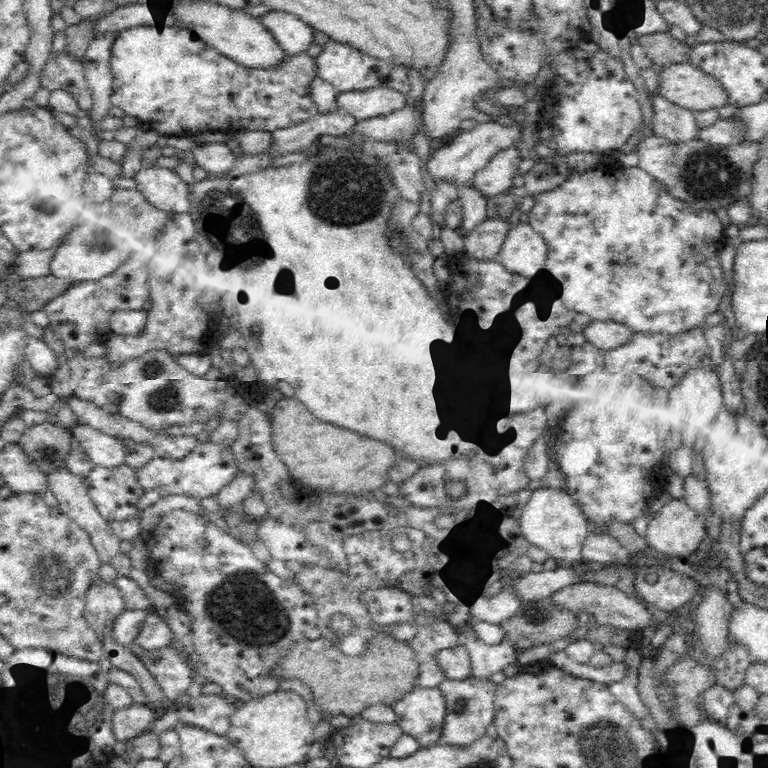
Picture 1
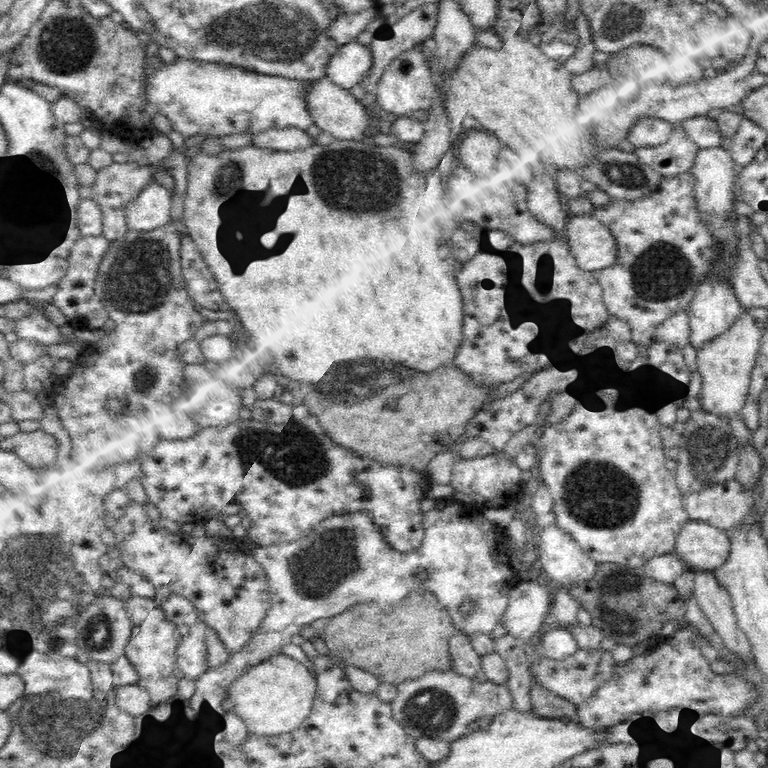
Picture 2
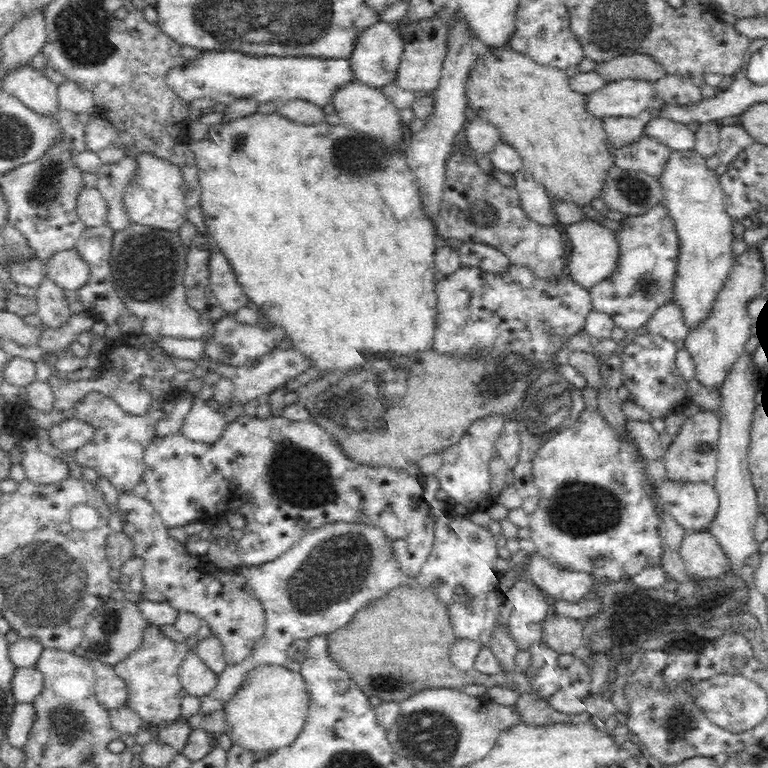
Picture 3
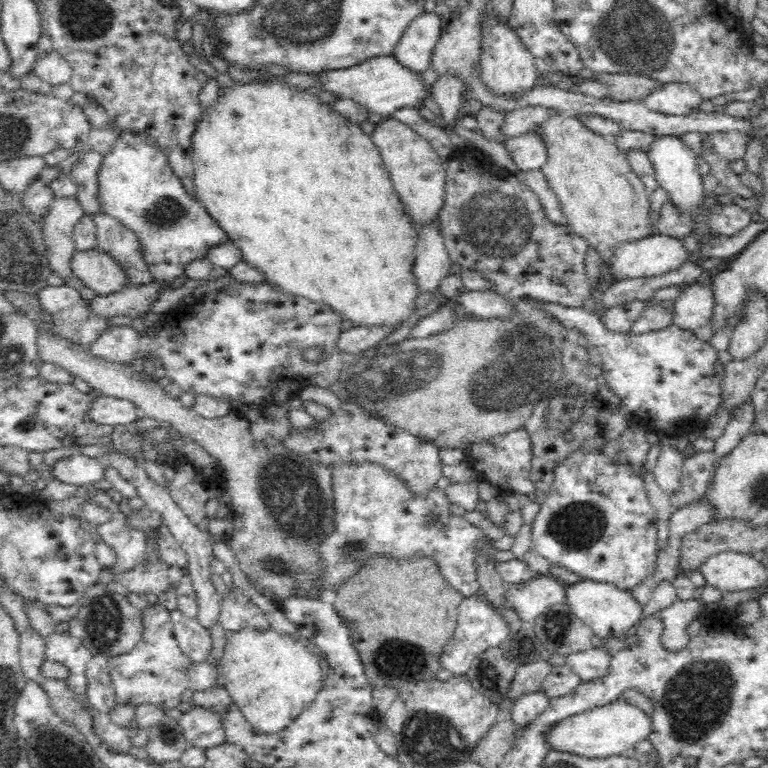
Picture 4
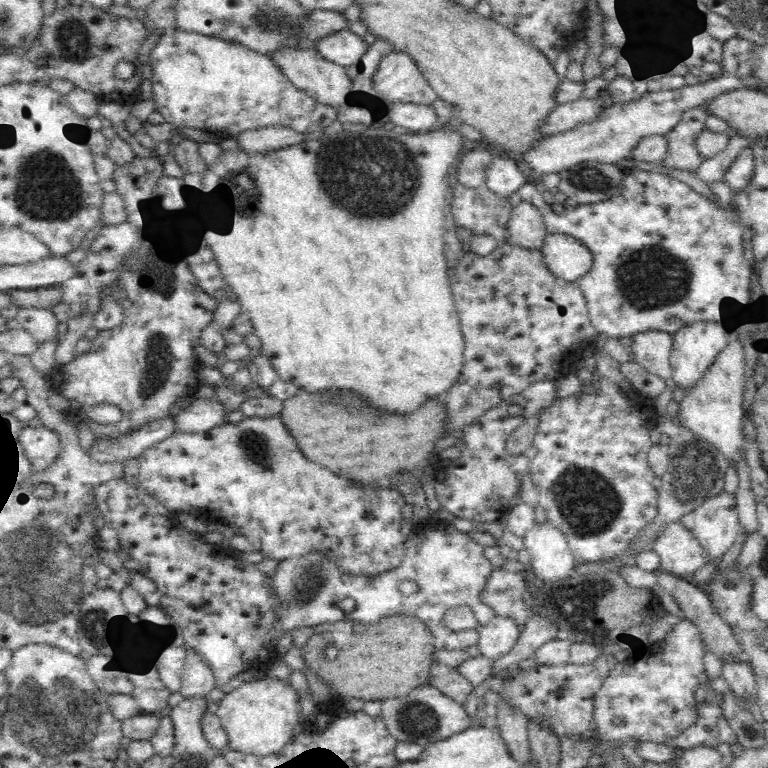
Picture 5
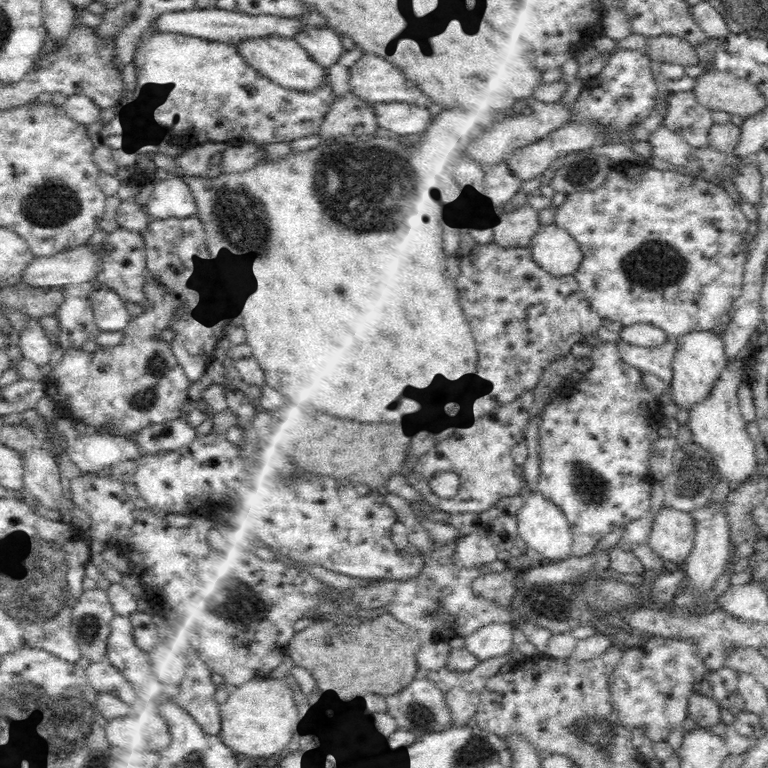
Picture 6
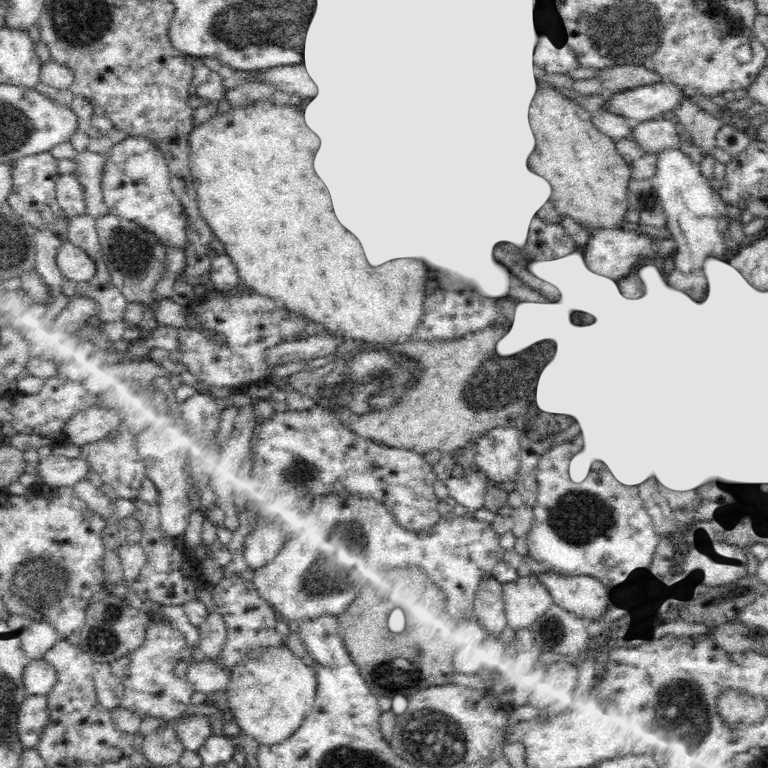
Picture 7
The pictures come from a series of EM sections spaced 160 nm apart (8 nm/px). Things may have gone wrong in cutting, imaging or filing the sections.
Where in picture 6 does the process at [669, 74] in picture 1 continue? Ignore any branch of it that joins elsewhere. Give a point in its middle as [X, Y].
[717, 91]

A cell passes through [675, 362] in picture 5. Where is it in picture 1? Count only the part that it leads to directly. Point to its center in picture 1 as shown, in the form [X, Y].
[693, 401]

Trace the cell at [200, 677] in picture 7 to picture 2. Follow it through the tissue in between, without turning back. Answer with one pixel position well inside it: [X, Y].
[192, 657]

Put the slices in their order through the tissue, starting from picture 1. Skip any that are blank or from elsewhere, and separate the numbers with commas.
1, 6, 5, 2, 3, 7, 4

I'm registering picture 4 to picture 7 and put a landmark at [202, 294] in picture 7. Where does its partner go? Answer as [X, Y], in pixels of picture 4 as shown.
[207, 297]

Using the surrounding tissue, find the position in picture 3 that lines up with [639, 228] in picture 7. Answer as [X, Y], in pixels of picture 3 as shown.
[639, 224]

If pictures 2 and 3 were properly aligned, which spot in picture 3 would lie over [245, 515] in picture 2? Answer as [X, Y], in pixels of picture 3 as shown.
[240, 534]

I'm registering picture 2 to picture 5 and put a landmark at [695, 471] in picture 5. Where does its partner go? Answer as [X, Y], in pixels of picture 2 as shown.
[705, 459]

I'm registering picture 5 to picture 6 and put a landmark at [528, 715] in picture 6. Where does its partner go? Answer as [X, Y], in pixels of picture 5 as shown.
[525, 720]

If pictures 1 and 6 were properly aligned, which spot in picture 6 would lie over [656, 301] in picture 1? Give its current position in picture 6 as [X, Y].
[676, 298]

